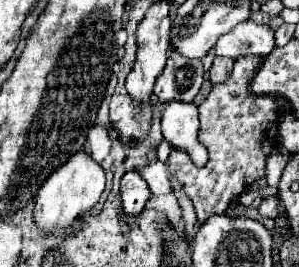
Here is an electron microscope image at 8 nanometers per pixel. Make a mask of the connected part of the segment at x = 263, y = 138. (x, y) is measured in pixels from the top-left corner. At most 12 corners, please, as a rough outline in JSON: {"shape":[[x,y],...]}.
{"shape":[[261,57],[235,61],[199,105],[209,163],[171,151],[199,223],[265,175],[277,103],[249,83]]}

